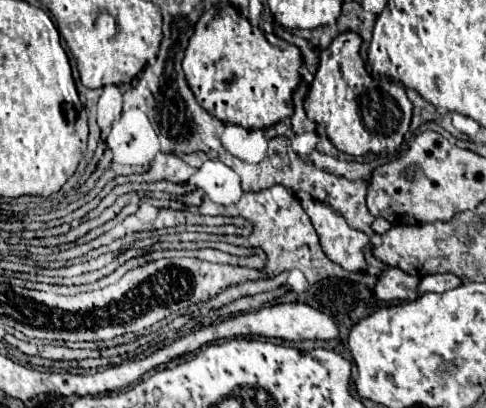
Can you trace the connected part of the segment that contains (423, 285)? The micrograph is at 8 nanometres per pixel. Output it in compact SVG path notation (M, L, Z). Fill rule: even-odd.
M432 274L432 276L424 276L418 288L418 294L426 294L426 292L446 292L452 290L456 286L462 284L462 278L458 278L456 274Z

